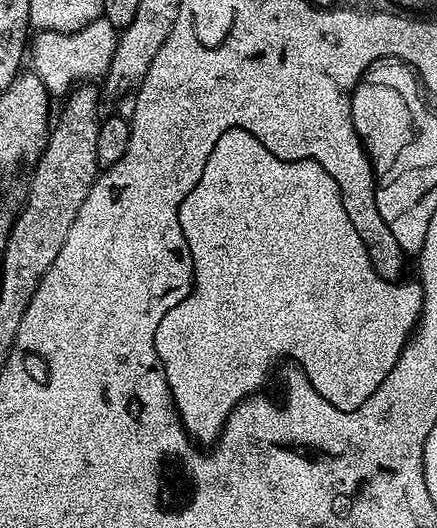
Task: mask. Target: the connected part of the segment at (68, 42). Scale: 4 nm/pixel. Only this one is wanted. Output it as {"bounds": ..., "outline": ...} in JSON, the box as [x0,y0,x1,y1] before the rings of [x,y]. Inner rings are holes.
{"bounds":[30,17,118,97],"outline":[[[103,17],[90,21],[90,25],[77,31],[71,31],[68,35],[53,31],[36,31],[30,39],[31,70],[40,78],[42,85],[46,85],[49,96],[56,97],[56,95],[64,94],[67,96],[81,81],[96,81],[99,75],[100,78],[107,76],[110,65],[114,61],[117,38],[118,29],[114,25],[110,25],[110,21]]]}

